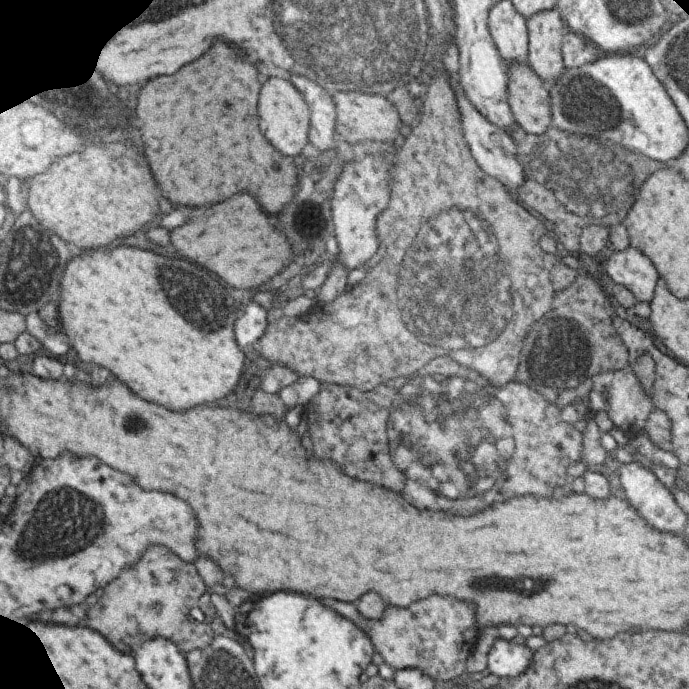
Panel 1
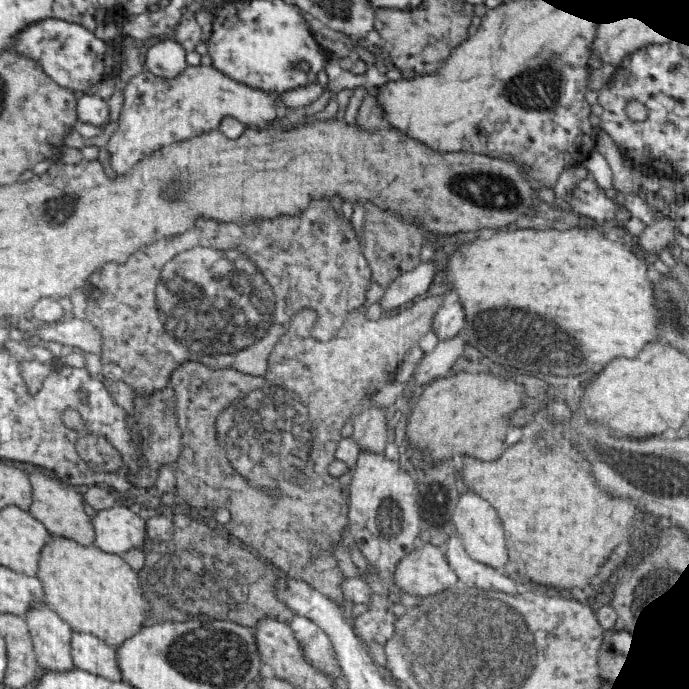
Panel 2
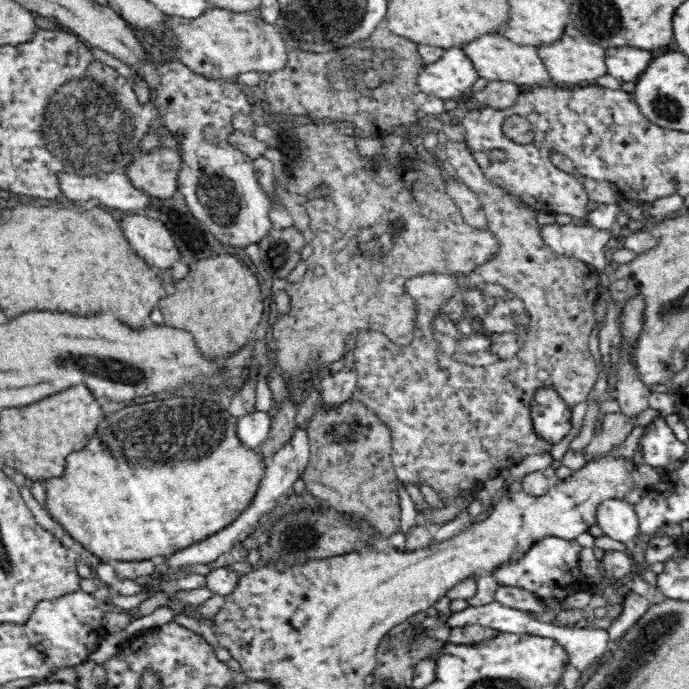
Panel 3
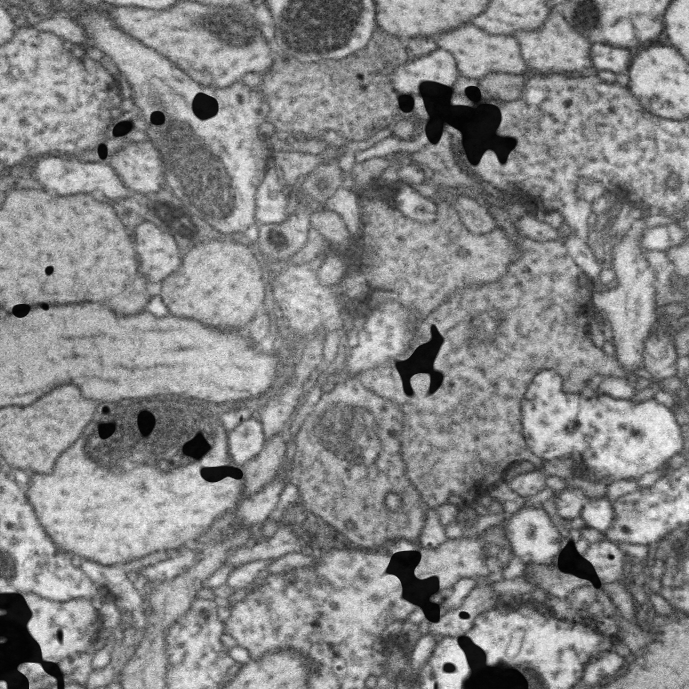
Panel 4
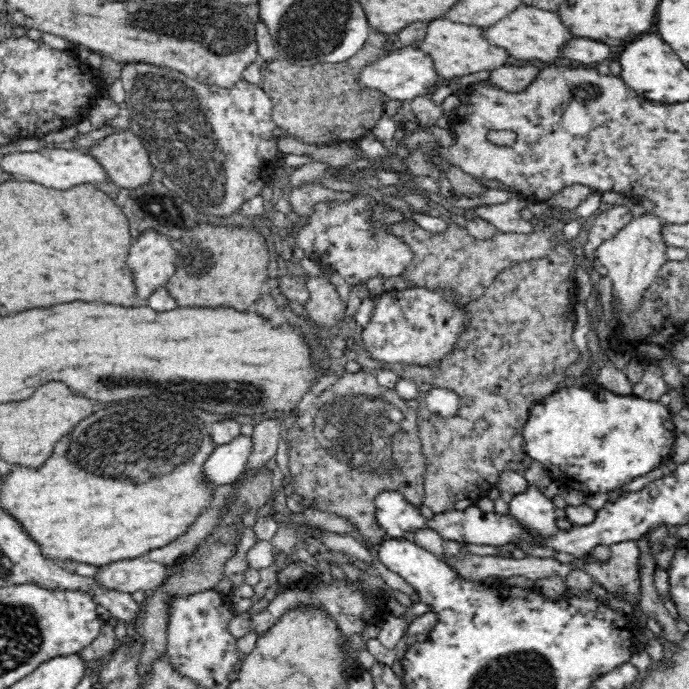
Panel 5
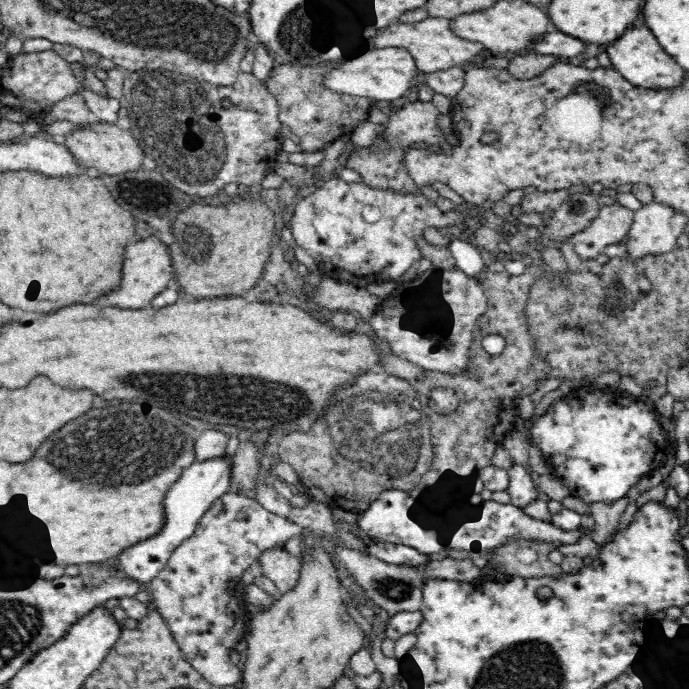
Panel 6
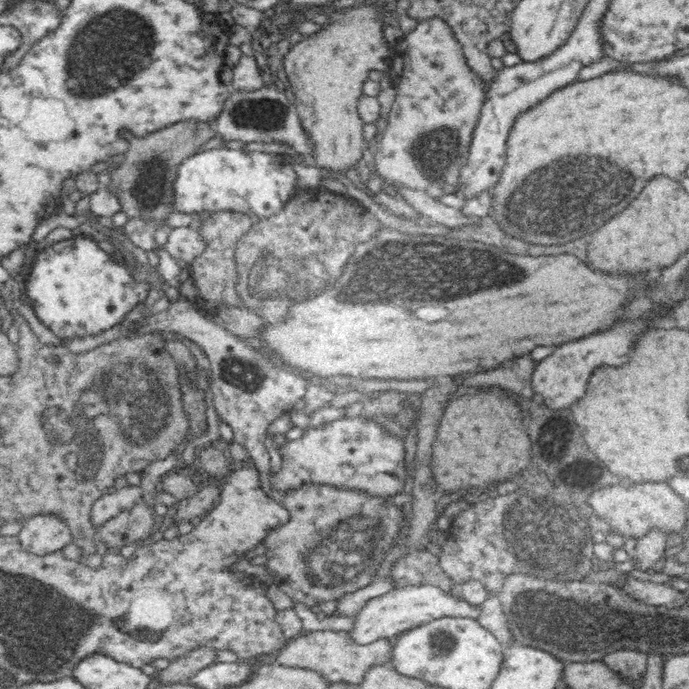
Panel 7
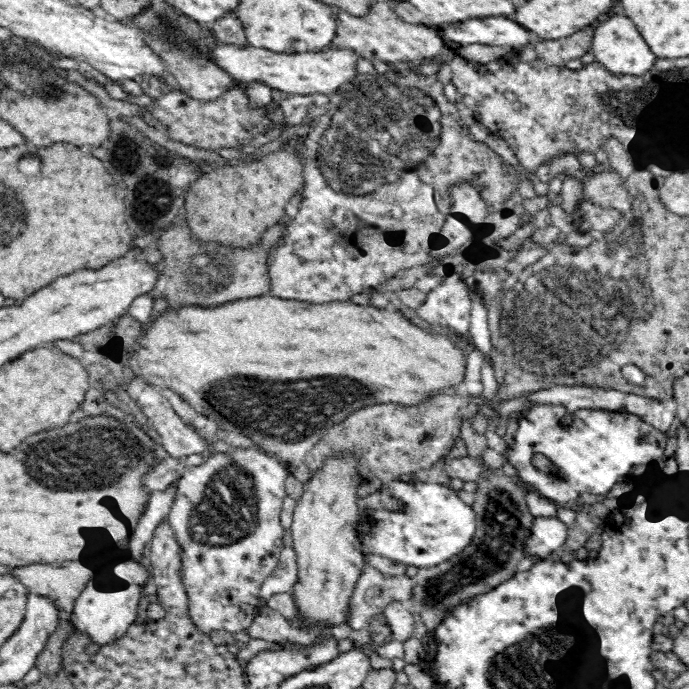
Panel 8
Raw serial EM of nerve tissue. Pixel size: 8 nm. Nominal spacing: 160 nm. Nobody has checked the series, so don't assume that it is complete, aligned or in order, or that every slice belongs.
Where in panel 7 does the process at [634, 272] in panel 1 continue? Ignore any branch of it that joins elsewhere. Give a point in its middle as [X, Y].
[387, 615]

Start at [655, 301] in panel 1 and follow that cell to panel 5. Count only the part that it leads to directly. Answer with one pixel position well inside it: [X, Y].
[458, 50]

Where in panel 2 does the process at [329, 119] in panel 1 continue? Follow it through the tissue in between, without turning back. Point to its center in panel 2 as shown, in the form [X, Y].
[472, 571]

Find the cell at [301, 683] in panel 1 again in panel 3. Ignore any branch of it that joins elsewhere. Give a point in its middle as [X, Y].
[551, 569]

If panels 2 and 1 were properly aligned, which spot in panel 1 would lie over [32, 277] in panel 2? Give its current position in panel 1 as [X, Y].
[610, 522]

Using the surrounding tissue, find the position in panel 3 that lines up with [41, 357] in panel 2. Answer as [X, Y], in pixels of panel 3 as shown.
[612, 201]

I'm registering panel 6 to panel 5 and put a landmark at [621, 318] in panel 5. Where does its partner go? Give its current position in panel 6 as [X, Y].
[621, 318]

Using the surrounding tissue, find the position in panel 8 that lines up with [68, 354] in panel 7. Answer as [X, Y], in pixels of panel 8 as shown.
[619, 382]

